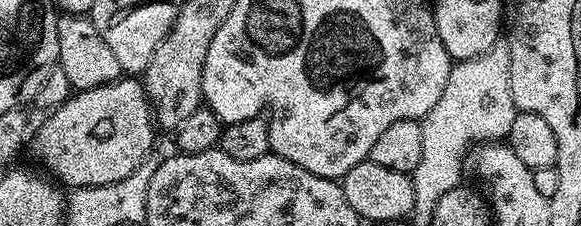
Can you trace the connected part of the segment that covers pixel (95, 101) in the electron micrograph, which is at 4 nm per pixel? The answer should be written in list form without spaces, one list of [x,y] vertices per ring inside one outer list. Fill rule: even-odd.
[[[119,78],[113,84],[83,88],[70,95],[74,96],[68,97],[39,126],[35,136],[33,133],[32,144],[34,140],[34,152],[43,164],[41,167],[59,185],[70,190],[115,184],[128,178],[128,174],[132,174],[132,170],[136,170],[136,166],[140,166],[140,162],[144,162],[146,155],[155,147],[156,121],[154,109],[150,107],[150,99],[146,97],[145,83],[138,78]]]

